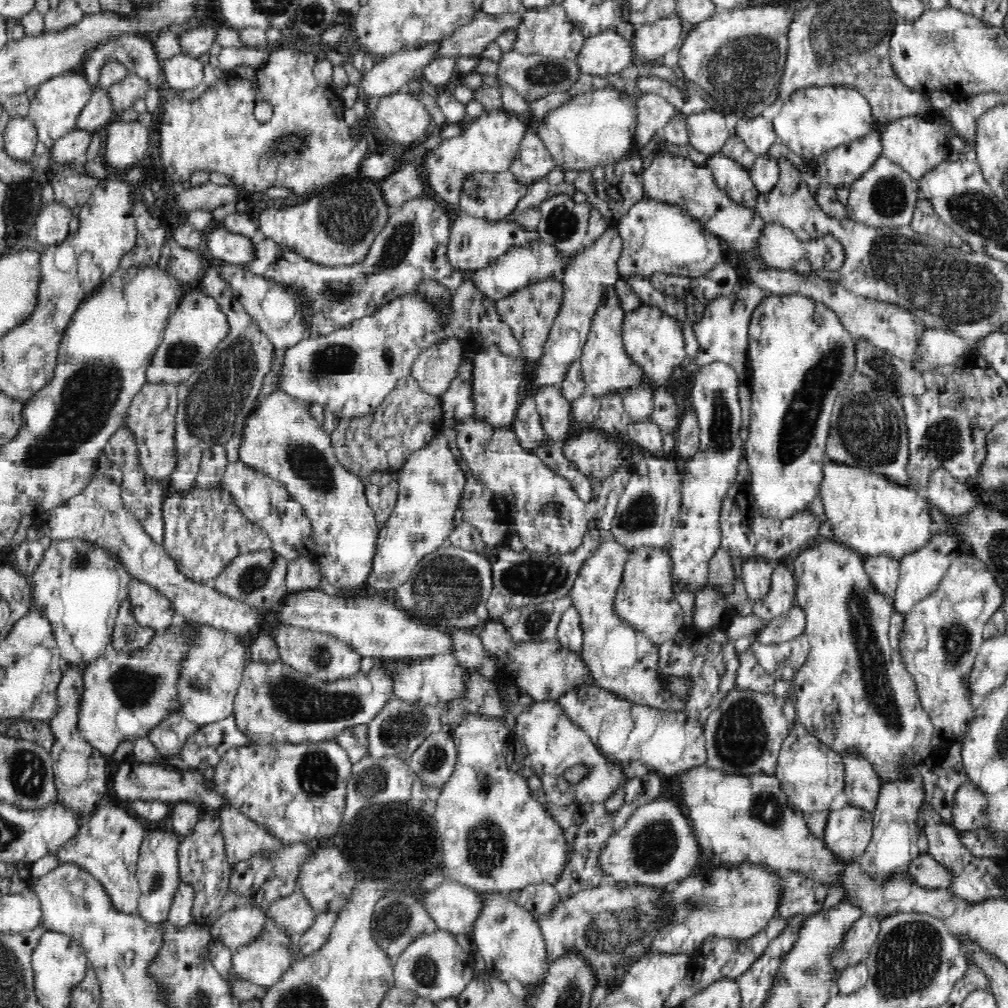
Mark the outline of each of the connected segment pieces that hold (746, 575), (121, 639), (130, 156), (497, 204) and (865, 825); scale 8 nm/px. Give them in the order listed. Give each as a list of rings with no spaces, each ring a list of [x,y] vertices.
[[[746,558],[741,564],[740,578],[753,602],[764,600],[768,596],[774,569],[775,566],[763,558]]]
[[[125,601],[118,608],[110,646],[116,651],[131,653],[146,646],[154,632],[154,630],[144,628],[133,620],[131,604]]]
[[[112,121],[106,129],[105,158],[109,169],[128,171],[148,154],[150,130],[138,121]]]
[[[472,171],[461,182],[461,191],[457,196],[457,213],[485,218],[491,221],[503,219],[512,213],[517,202],[526,194],[527,185],[520,183],[512,171]]]
[[[844,802],[828,813],[822,839],[837,864],[852,864],[864,854],[872,830],[873,816]]]

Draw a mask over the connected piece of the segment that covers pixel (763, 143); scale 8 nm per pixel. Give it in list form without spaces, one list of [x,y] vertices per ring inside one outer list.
[[[766,114],[752,118],[738,119],[735,132],[742,137],[746,145],[757,155],[765,155],[776,142],[776,131],[771,117]]]

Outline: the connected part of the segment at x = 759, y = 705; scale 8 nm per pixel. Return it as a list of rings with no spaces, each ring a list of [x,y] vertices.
[[[738,688],[709,712],[704,723],[707,768],[738,777],[775,776],[779,752],[792,725],[776,696]]]

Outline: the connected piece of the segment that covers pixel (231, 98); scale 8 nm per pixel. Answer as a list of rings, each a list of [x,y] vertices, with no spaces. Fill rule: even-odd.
[[[278,50],[278,52],[272,52],[270,54],[270,60],[267,60],[266,65],[257,70],[257,82],[259,84],[258,89],[254,89],[252,83],[248,79],[241,79],[239,76],[232,74],[226,74],[223,78],[218,79],[213,85],[209,86],[204,94],[198,99],[193,101],[187,101],[180,95],[173,93],[167,93],[163,104],[161,106],[163,116],[162,123],[159,128],[159,149],[160,159],[163,165],[164,171],[171,178],[173,182],[183,182],[188,180],[188,177],[197,170],[203,170],[208,173],[212,171],[226,174],[230,180],[231,185],[235,185],[238,190],[246,190],[248,192],[265,192],[271,186],[278,186],[278,188],[286,188],[291,190],[296,196],[306,196],[306,194],[312,194],[316,190],[325,187],[329,183],[338,178],[355,176],[360,171],[360,164],[362,160],[368,158],[368,142],[364,140],[358,140],[354,134],[352,134],[352,127],[348,126],[344,121],[344,102],[342,98],[334,93],[332,88],[324,88],[318,84],[318,80],[314,77],[312,72],[316,63],[316,57],[310,52],[300,52],[300,50]],[[260,102],[268,102],[272,106],[272,118],[268,122],[259,122],[258,118],[254,116],[254,108],[256,104]]]

